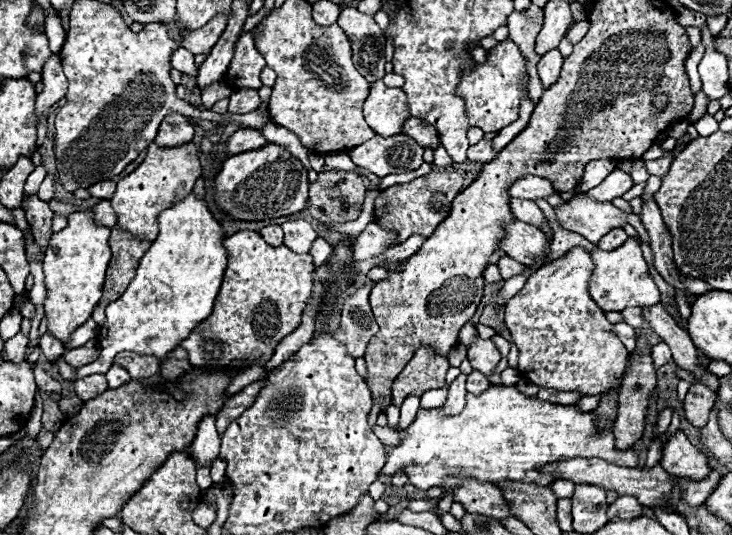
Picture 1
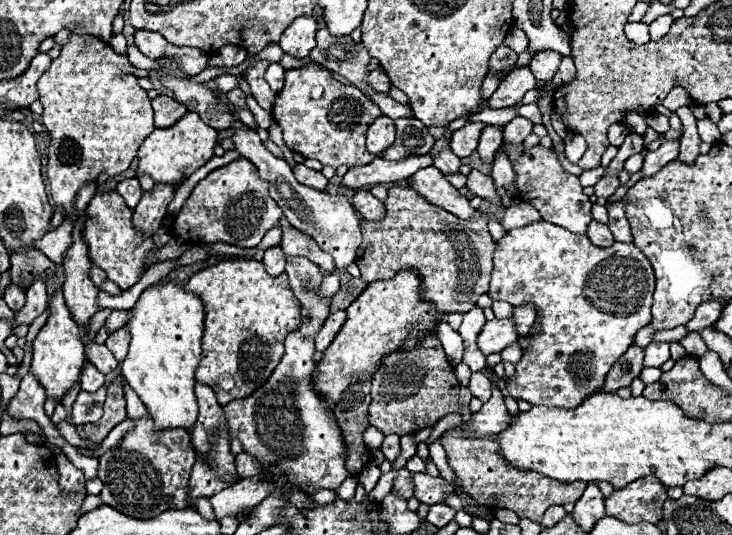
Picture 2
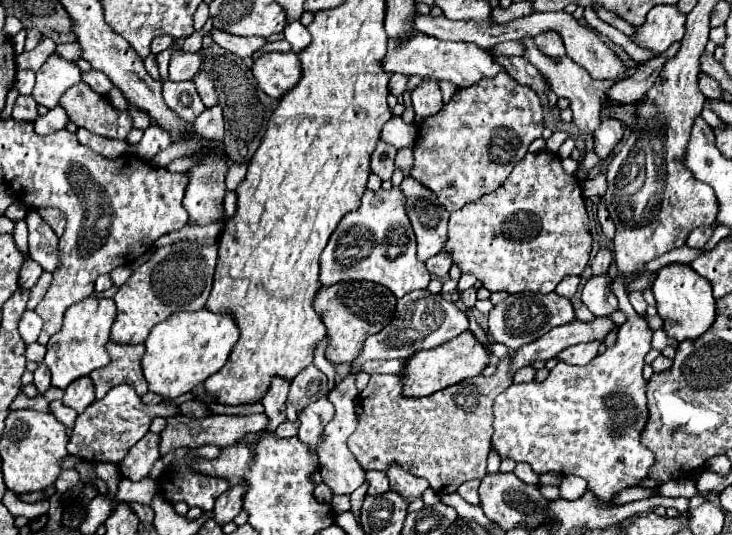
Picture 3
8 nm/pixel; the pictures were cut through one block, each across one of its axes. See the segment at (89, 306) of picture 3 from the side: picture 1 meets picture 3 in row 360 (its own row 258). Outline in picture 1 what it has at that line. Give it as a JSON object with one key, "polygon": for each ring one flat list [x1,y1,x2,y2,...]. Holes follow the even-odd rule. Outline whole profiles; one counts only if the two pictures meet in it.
{"polygon":[[74,212,68,216,68,226,52,234,50,246,44,256,44,282,46,282,46,320,48,334,60,342,70,342,72,332,80,328,92,314,94,306,102,296,104,274,110,260,108,248,110,228,96,226,92,212]]}

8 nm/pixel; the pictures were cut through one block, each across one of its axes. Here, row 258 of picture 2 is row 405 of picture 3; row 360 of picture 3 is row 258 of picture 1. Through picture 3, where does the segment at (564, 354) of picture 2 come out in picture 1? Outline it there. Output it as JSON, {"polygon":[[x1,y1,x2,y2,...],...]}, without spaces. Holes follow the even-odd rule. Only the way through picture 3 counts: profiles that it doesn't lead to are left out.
{"polygon":[[628,238,622,246,610,252,594,248,590,250,590,256,594,262,594,270,588,282,588,292,604,312,622,312,630,306,656,306,660,302,660,292,648,274,640,244,634,238]]}

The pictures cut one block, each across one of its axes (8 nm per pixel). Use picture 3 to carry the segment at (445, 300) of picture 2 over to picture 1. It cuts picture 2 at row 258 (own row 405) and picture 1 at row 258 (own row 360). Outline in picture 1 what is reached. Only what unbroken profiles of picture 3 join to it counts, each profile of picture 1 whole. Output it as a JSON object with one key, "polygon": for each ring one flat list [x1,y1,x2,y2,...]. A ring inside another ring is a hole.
{"polygon":[[502,256,502,258,498,260,498,268,500,268,500,274,502,274,504,280,508,280,508,278,512,278,512,276,516,276,516,274,522,274,522,272,526,270,524,264,520,264,520,262,516,262,516,260,508,258,508,256]]}

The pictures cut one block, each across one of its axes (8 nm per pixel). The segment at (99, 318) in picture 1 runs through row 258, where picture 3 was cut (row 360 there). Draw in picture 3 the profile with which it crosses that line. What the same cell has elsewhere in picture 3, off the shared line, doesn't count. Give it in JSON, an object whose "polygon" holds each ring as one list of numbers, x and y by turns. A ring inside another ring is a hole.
{"polygon":[[108,342,106,344,108,354,110,354,110,364,94,370,90,374,96,390,96,400,104,398,106,392,112,386,118,384,130,384,140,396,148,392,144,374,142,374,142,354,144,354,144,344,118,344,118,342]]}

